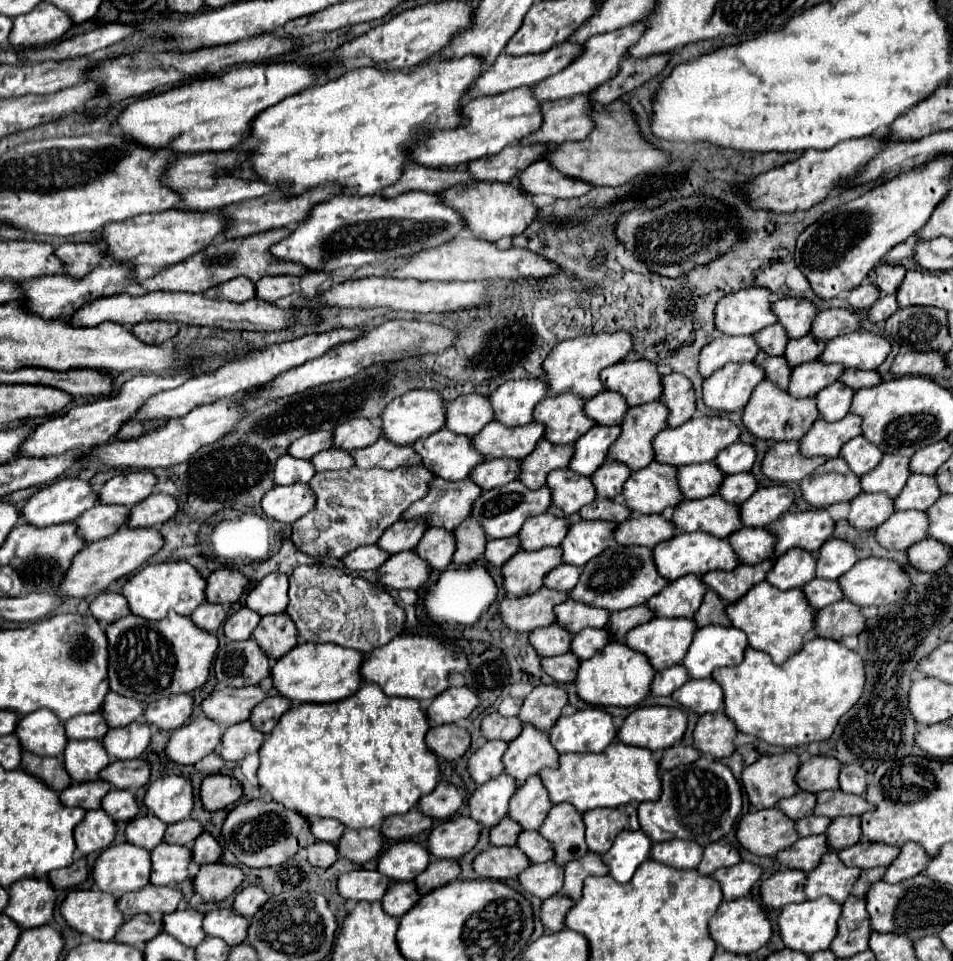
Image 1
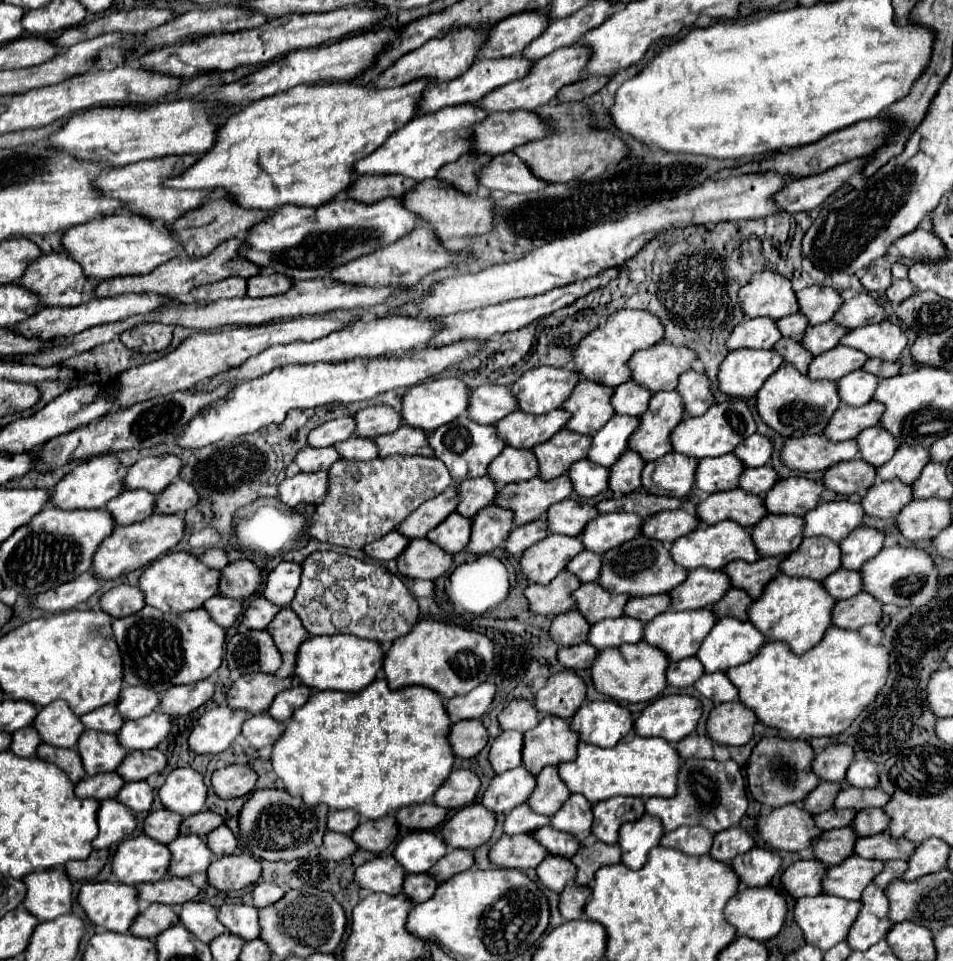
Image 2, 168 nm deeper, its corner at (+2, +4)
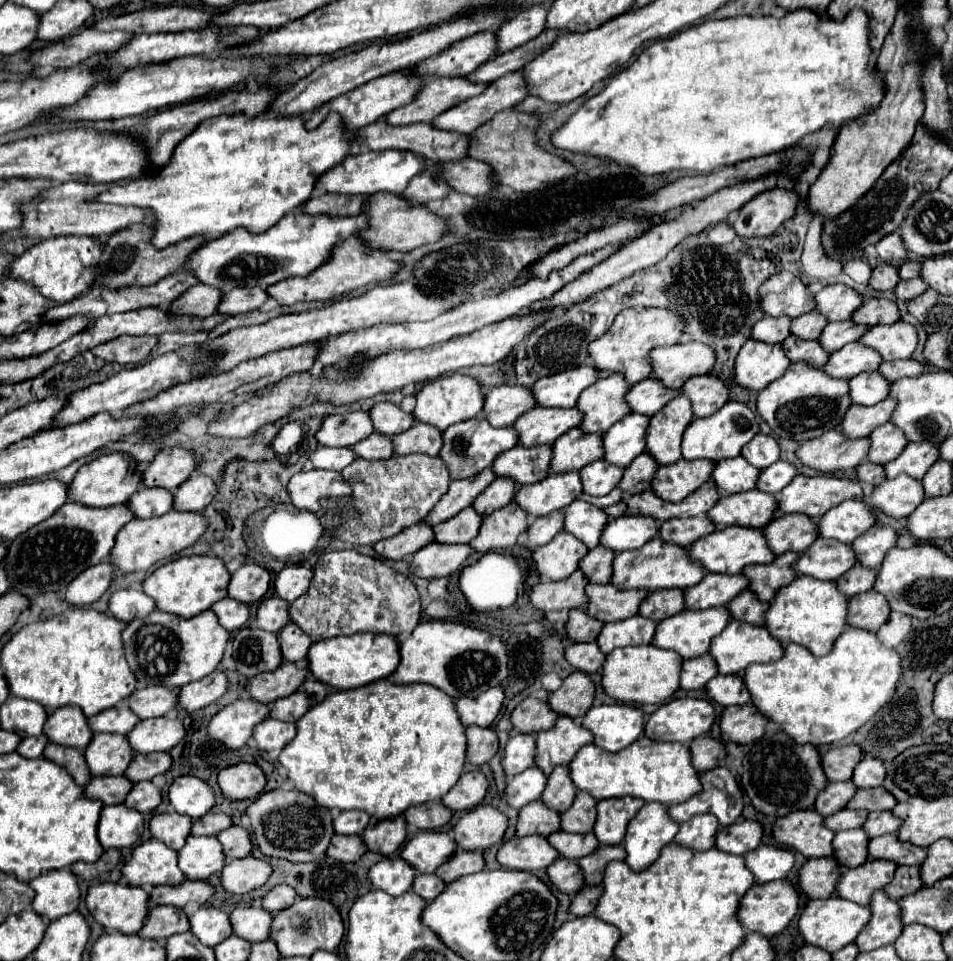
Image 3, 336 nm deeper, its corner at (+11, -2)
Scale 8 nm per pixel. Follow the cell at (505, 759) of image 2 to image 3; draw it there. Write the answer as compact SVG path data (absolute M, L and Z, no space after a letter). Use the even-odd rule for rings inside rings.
M514 734L506 744L506 754L502 760L504 772L508 776L520 774L534 766L536 756L536 736L534 734Z

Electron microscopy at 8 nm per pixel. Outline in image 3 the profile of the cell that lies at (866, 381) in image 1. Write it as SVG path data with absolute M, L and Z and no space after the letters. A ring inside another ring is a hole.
M894 360L894 362L882 362L880 366L880 374L884 374L884 378L888 382L896 382L900 378L906 378L906 376L920 376L926 372L926 364L924 362L918 362L918 360Z

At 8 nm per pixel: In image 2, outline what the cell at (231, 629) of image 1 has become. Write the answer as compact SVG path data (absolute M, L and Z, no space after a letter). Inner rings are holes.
M263 596L255 598L249 602L247 610L241 616L241 624L251 628L251 630L265 630L267 624L273 620L275 612L279 612L279 608L275 608L271 602L267 602Z

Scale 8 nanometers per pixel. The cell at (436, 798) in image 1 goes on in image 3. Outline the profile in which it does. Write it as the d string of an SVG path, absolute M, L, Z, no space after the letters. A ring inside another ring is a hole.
M466 772L458 780L458 786L454 786L454 790L450 790L450 794L442 798L442 802L450 806L450 810L454 812L470 810L484 800L486 792L488 792L486 776L482 772Z

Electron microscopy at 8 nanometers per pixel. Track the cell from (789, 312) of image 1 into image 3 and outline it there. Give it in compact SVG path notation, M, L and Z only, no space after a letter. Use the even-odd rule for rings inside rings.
M832 284L816 294L816 302L818 310L822 310L822 314L826 314L830 322L834 322L834 320L850 320L852 314L862 306L864 298L860 292L848 288L846 284Z

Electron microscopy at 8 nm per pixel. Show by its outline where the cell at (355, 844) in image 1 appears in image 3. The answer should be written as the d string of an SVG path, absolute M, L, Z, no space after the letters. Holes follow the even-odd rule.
M404 816L398 818L388 818L388 820L380 820L380 822L372 822L362 838L368 846L368 850L390 856L394 852L398 852L406 840L406 820Z

